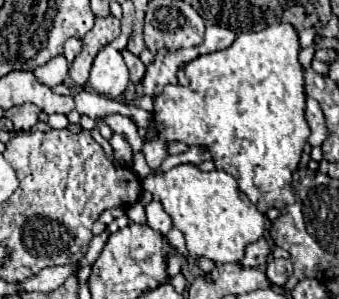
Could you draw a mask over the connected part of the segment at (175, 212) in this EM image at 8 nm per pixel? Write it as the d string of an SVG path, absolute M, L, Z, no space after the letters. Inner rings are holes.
M184 163L146 177L142 187L162 203L174 227L184 233L186 249L194 257L208 257L214 263L238 263L244 255L244 247L258 241L268 225L266 215L238 189L236 179L224 171L204 173L196 165Z

